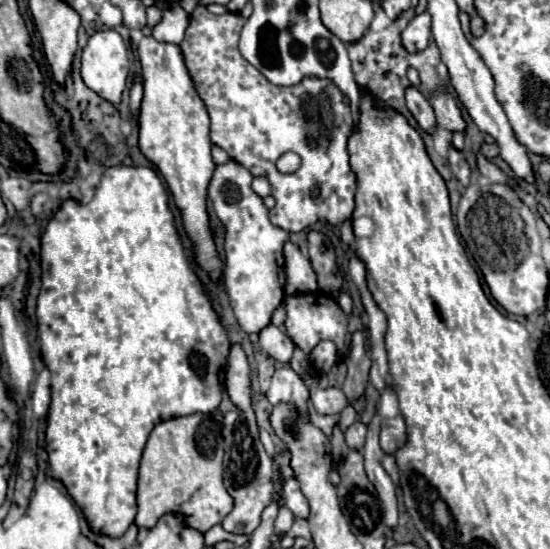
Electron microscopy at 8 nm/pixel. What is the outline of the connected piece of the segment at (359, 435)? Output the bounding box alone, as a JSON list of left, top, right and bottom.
[345,422,367,450]

